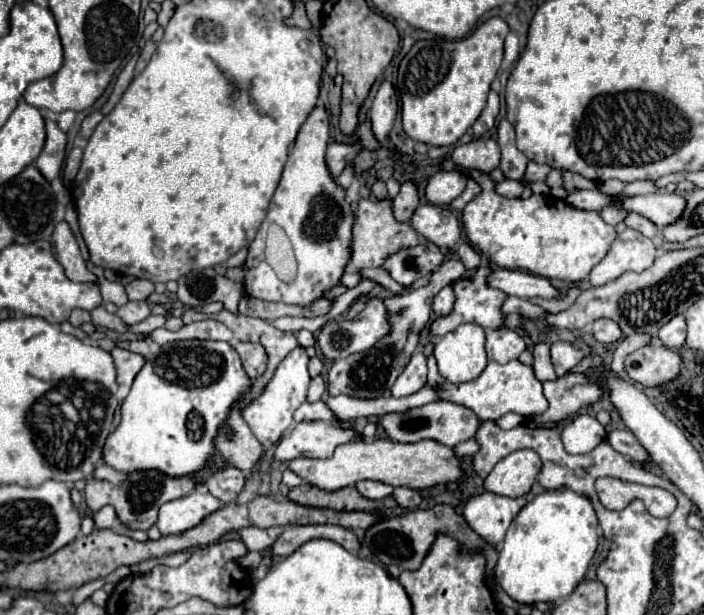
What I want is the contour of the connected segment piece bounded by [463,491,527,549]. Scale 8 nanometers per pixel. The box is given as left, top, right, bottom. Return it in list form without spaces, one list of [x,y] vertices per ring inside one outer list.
[[[489,491],[469,497],[463,505],[463,517],[467,525],[493,549],[497,549],[505,537],[513,515],[521,511],[527,503],[525,497],[521,499],[505,499],[503,495],[493,495]]]

